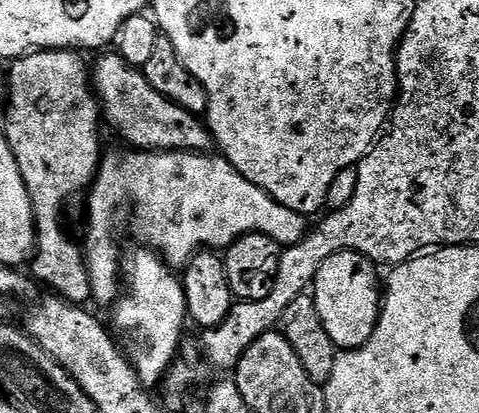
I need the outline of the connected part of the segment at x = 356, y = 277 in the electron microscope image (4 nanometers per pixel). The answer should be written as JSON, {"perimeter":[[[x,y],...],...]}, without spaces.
{"perimeter":[[[342,251],[338,255],[330,255],[322,267],[318,267],[318,275],[314,282],[314,296],[318,315],[322,315],[322,323],[330,339],[334,339],[337,350],[357,349],[366,344],[380,322],[382,308],[382,277],[376,274],[377,266],[368,257],[354,251]]]}

